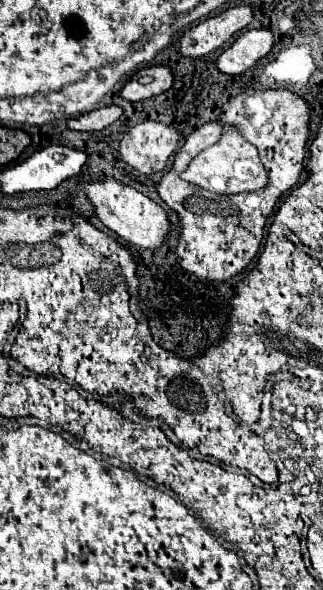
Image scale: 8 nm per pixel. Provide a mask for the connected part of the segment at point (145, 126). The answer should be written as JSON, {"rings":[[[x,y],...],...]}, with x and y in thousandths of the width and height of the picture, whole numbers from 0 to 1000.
{"rings":[[[449,203],[412,214],[375,237],[375,268],[443,295],[474,295],[511,285],[523,264],[548,254],[554,220],[529,210]]]}

